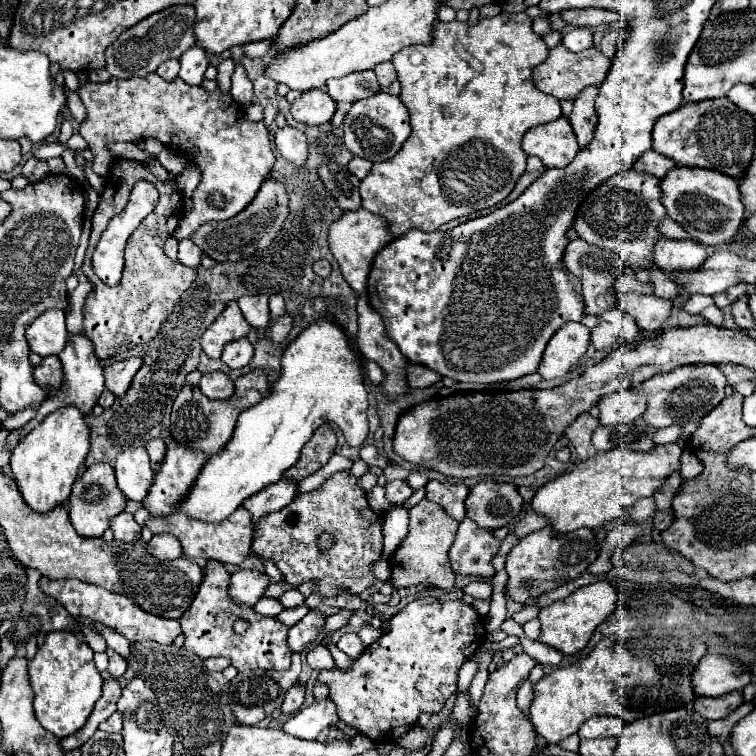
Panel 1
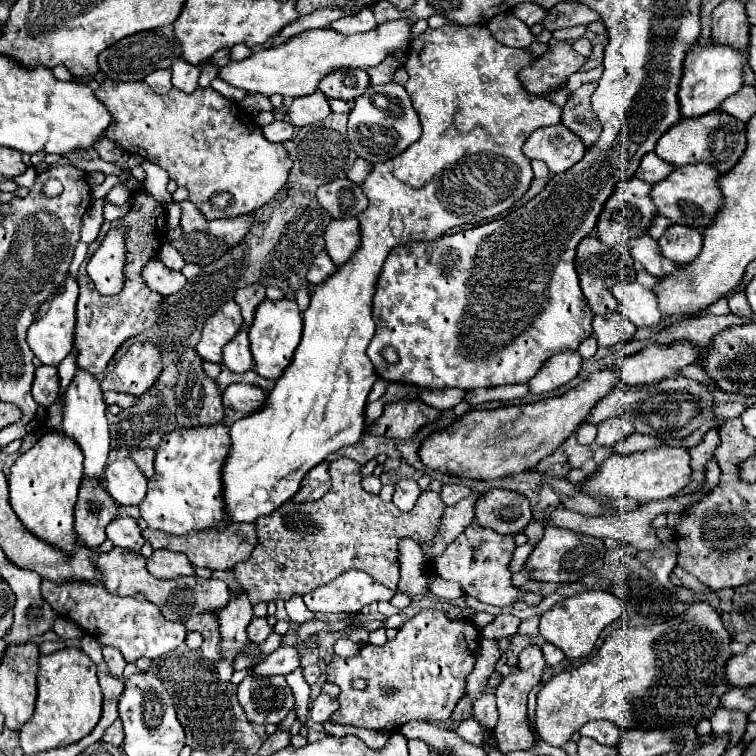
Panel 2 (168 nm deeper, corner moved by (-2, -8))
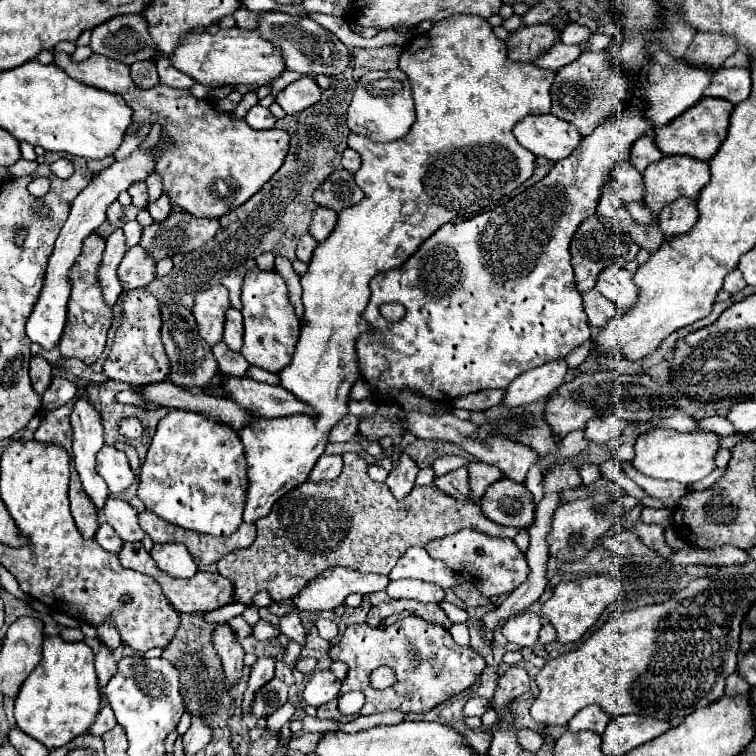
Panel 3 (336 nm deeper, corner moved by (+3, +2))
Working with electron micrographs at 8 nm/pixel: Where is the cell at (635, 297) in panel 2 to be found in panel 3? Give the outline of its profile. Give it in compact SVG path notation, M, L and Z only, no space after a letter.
M616 264L604 268L598 274L596 290L608 300L612 300L618 306L618 310L628 310L638 298L638 288L632 282L632 274L624 266Z

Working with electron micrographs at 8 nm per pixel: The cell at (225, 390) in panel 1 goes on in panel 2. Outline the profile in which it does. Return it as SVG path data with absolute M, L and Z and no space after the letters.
M231 384L223 390L223 404L225 408L233 408L237 412L251 414L259 410L265 402L267 394L251 384Z

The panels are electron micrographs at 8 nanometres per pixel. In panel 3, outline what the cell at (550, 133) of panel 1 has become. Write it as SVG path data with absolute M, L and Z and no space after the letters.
M552 114L526 116L514 126L514 136L526 150L552 162L568 158L582 140L570 122Z

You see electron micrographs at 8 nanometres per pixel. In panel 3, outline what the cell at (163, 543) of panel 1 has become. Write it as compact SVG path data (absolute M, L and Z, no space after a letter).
M154 544L150 554L158 568L166 570L172 578L192 578L196 574L196 564L182 544Z

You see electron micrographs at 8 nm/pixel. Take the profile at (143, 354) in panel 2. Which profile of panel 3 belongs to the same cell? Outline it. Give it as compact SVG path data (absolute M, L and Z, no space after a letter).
M146 288L130 290L122 296L122 324L116 328L114 344L110 350L108 360L104 362L104 374L110 380L128 382L134 386L148 386L168 380L170 374L170 360L164 352L160 340L160 308L154 294Z

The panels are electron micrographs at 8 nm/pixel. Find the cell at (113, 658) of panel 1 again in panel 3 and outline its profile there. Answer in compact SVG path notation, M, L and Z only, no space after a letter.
M106 620L106 622L98 624L96 628L98 628L98 636L106 642L106 646L110 646L110 650L114 650L114 648L120 646L120 634L118 634L118 630L114 628L112 622Z

